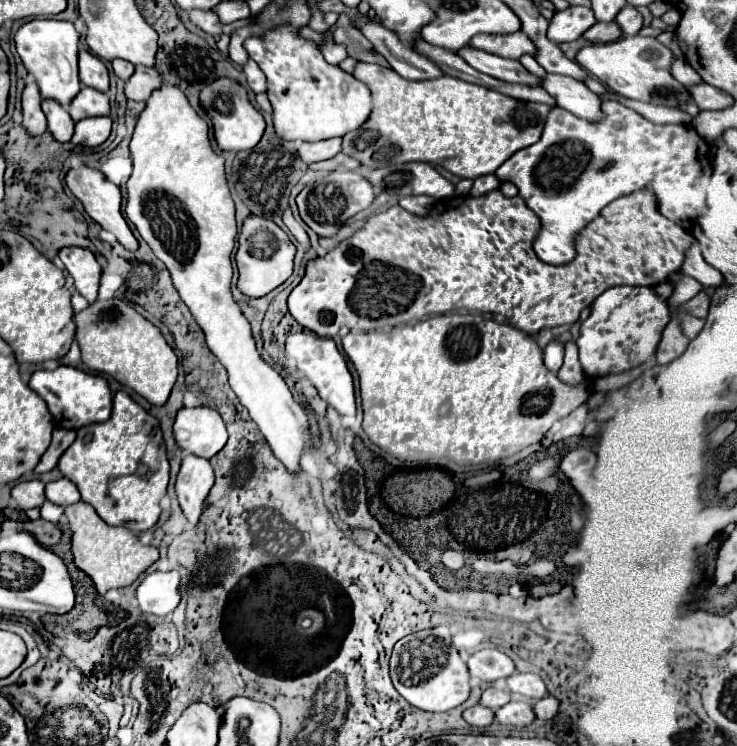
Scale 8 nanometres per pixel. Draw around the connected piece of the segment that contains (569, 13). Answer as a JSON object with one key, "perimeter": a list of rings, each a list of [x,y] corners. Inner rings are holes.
{"perimeter":[[[569,6],[567,10],[557,10],[547,36],[549,40],[561,44],[561,42],[571,42],[583,36],[585,30],[589,30],[595,24],[595,14],[587,6]]]}

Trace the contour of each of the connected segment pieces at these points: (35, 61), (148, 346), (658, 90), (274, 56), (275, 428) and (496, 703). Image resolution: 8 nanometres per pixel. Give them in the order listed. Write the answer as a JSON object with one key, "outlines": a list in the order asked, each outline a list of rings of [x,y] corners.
{"outlines":[[[[37,18],[37,20],[25,22],[17,30],[17,52],[25,68],[29,70],[29,74],[35,76],[41,88],[41,96],[55,98],[63,106],[67,106],[75,98],[75,94],[79,94],[81,90],[81,80],[77,70],[77,50],[79,50],[79,34],[73,22]]],[[[119,298],[95,300],[89,308],[75,314],[75,324],[81,360],[89,370],[105,372],[115,378],[121,376],[121,384],[133,388],[149,404],[163,406],[167,402],[177,378],[177,356],[159,328],[145,320],[131,302]]],[[[637,34],[637,36],[623,36],[609,44],[589,44],[577,52],[575,60],[589,74],[593,74],[597,80],[601,80],[619,96],[671,108],[677,108],[679,102],[689,100],[687,88],[679,84],[669,72],[673,52],[667,46],[659,44],[655,38],[643,38]]],[[[281,26],[261,38],[249,38],[245,50],[267,76],[267,94],[279,138],[315,142],[343,136],[359,128],[371,114],[371,94],[367,86],[339,66],[327,64],[311,40],[297,36],[297,28]]],[[[163,84],[147,100],[145,110],[141,112],[133,138],[131,138],[131,158],[133,172],[127,180],[127,202],[123,214],[129,222],[135,224],[141,238],[151,246],[155,256],[169,268],[173,284],[189,306],[193,318],[201,326],[207,338],[209,350],[219,358],[219,362],[229,372],[229,384],[237,394],[239,402],[247,408],[253,422],[259,426],[261,434],[269,442],[273,454],[285,464],[291,474],[299,474],[301,454],[309,448],[309,422],[305,410],[293,400],[291,390],[285,380],[273,370],[257,352],[255,340],[251,336],[251,326],[245,320],[241,308],[231,296],[231,252],[235,244],[237,224],[235,224],[235,206],[229,194],[225,178],[225,160],[213,152],[207,122],[191,108],[185,94],[175,88],[175,84]]],[[[487,688],[483,694],[481,694],[481,704],[483,706],[487,706],[487,708],[491,708],[491,710],[497,710],[497,708],[501,708],[503,704],[507,704],[511,700],[511,694],[509,694],[509,690],[505,690],[505,688]]]]}

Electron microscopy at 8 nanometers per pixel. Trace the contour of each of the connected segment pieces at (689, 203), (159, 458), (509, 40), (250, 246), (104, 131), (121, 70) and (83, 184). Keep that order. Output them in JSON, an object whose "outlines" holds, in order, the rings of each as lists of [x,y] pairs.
{"outlines":[[[[605,100],[601,104],[601,112],[603,118],[599,122],[587,122],[563,108],[553,108],[551,114],[547,114],[547,124],[539,142],[531,144],[531,148],[515,152],[515,156],[511,156],[511,160],[507,160],[507,164],[499,166],[495,172],[501,182],[513,182],[519,188],[519,196],[525,200],[525,204],[541,218],[541,232],[533,246],[537,256],[547,264],[571,262],[575,258],[575,234],[585,228],[605,204],[639,188],[651,188],[657,196],[659,212],[681,226],[689,226],[705,212],[701,158],[707,158],[709,148],[701,148],[705,142],[691,126],[653,124],[617,100]]],[[[125,392],[115,394],[111,418],[107,422],[91,424],[77,430],[75,442],[67,448],[67,452],[63,452],[57,468],[79,488],[81,500],[91,504],[107,524],[125,526],[133,534],[149,530],[157,524],[161,514],[161,498],[165,496],[169,482],[169,460],[165,454],[165,442],[157,418],[137,406]]],[[[513,32],[509,36],[487,36],[487,34],[479,34],[471,38],[471,46],[491,52],[495,56],[503,56],[503,58],[513,58],[519,60],[523,54],[535,56],[535,44],[531,44],[531,40],[527,40],[527,34]]],[[[249,216],[245,218],[239,234],[239,250],[235,258],[239,268],[239,280],[237,280],[239,292],[249,298],[263,298],[291,276],[295,246],[275,222],[261,216]]],[[[95,116],[95,118],[79,120],[75,124],[75,134],[73,134],[71,142],[83,144],[83,146],[99,146],[109,138],[109,132],[111,132],[109,116]]],[[[115,58],[113,62],[113,70],[115,70],[115,74],[121,78],[121,80],[129,80],[131,78],[131,74],[133,74],[133,64],[127,64],[127,60],[119,60],[119,58]]],[[[83,164],[83,166],[71,168],[71,170],[65,174],[65,184],[67,184],[67,188],[71,190],[71,194],[83,204],[85,212],[87,212],[97,224],[101,224],[105,230],[113,232],[115,238],[117,238],[127,250],[135,250],[135,248],[137,248],[137,240],[135,240],[131,228],[127,226],[123,214],[121,214],[121,190],[119,190],[113,182],[109,182],[99,170],[95,170],[95,168],[91,168],[91,166],[85,166],[85,164]]]]}

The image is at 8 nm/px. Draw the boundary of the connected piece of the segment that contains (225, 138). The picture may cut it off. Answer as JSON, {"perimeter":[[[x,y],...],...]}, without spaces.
{"perimeter":[[[219,78],[201,90],[201,104],[203,104],[207,116],[211,118],[219,150],[241,152],[241,150],[251,150],[257,146],[257,142],[261,140],[263,130],[265,130],[265,120],[263,120],[261,112],[257,112],[251,106],[247,92],[241,84],[237,84],[229,78]]]}

